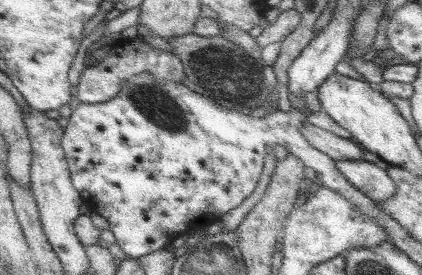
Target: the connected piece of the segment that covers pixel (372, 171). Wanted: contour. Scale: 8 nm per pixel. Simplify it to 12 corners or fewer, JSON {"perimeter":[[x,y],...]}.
{"perimeter":[[363,160],[335,161],[357,190],[377,202],[395,192],[383,168]]}

